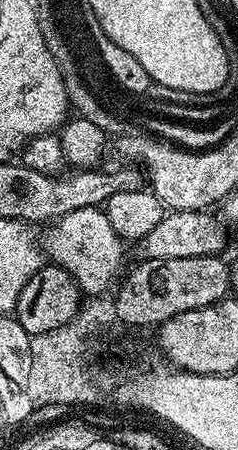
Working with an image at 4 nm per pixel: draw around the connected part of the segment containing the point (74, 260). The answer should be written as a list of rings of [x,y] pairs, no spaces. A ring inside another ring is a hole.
[[[102,207],[73,210],[56,219],[48,228],[51,229],[47,232],[47,244],[45,242],[46,259],[71,273],[79,284],[80,293],[88,297],[102,296],[111,283],[114,285],[120,279],[125,242],[117,230],[109,226],[109,218]]]

